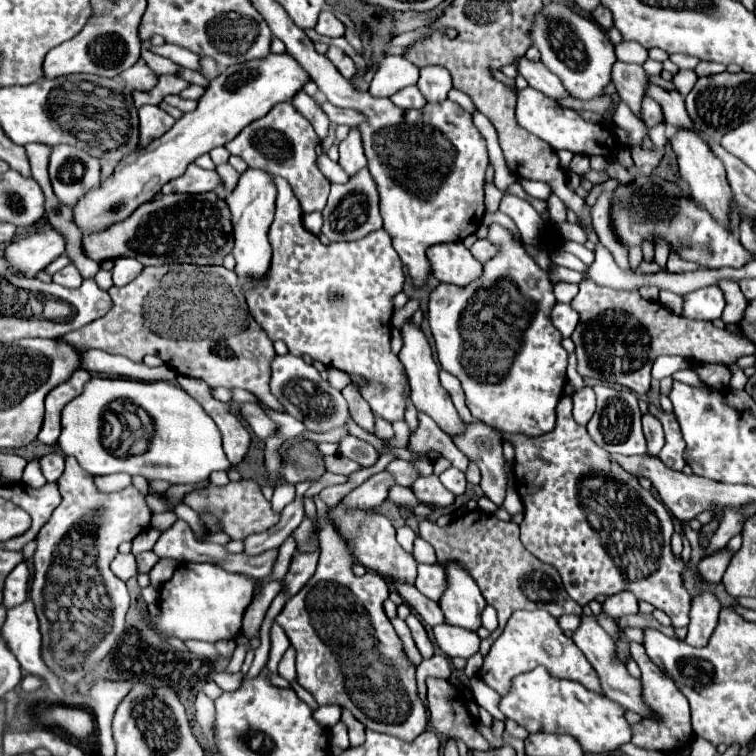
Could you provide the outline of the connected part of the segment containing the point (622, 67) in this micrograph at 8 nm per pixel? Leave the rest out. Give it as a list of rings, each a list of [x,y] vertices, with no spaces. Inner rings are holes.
[[[617,61],[613,65],[611,77],[617,87],[619,97],[641,119],[641,97],[645,97],[645,85],[649,85],[649,79],[647,79],[647,73],[643,71],[643,67]]]

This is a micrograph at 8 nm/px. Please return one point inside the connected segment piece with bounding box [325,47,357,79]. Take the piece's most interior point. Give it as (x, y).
(344, 63)

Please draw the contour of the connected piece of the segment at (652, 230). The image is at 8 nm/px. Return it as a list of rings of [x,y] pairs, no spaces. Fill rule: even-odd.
[[[639,175],[627,185],[619,185],[611,197],[611,225],[617,241],[629,247],[641,247],[647,239],[655,243],[663,239],[681,259],[693,261],[707,269],[743,267],[753,255],[743,249],[737,237],[719,221],[715,221],[693,197],[681,193],[679,185],[657,175]]]

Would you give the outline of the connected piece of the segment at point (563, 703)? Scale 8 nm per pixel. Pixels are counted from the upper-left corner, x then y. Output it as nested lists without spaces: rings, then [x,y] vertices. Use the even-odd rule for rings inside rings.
[[[543,667],[515,677],[511,691],[501,697],[499,707],[509,719],[517,721],[529,733],[545,731],[573,735],[585,753],[617,751],[621,745],[631,741],[631,725],[623,717],[625,709],[621,705],[609,697],[591,693],[575,681],[555,679]]]

